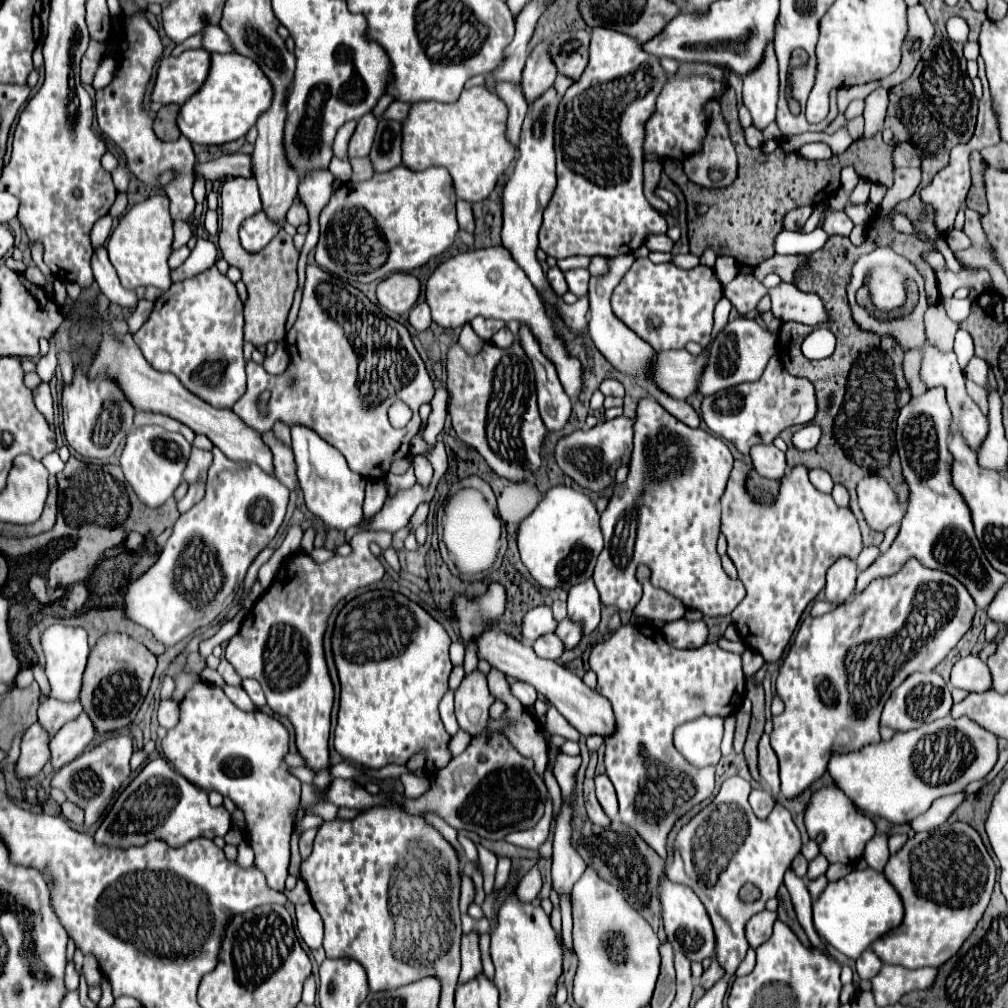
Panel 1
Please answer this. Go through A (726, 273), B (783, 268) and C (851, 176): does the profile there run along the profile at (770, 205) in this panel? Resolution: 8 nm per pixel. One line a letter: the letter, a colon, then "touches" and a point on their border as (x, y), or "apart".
A: touches (730, 256)
B: touches (764, 260)
C: touches (853, 168)

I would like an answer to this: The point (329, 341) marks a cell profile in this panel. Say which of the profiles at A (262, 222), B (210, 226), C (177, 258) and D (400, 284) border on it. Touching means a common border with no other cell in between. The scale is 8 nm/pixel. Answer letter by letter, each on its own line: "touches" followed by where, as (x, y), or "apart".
A: apart
B: apart
C: apart
D: touches (387, 312)

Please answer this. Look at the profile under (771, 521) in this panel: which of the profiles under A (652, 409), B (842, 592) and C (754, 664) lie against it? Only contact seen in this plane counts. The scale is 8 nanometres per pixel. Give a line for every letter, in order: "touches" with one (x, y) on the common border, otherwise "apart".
A: touches (722, 494)
B: touches (833, 563)
C: touches (757, 652)

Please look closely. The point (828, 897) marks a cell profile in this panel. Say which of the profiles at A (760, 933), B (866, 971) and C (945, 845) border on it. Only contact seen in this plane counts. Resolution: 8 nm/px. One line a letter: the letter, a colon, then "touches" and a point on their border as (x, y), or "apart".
A: apart
B: touches (862, 952)
C: touches (903, 908)

